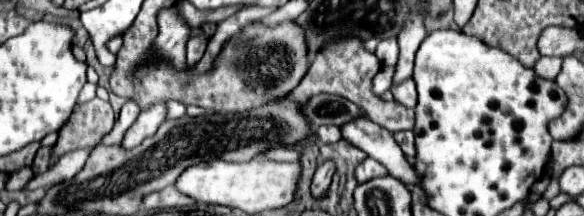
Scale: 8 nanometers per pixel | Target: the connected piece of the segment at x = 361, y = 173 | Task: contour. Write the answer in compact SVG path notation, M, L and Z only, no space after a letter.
M364 158L364 160L356 166L354 174L356 174L358 184L362 184L362 182L368 182L368 180L372 180L372 178L376 178L376 176L384 176L384 174L388 174L388 170L386 170L384 166L380 166L376 160L372 160L372 158Z

